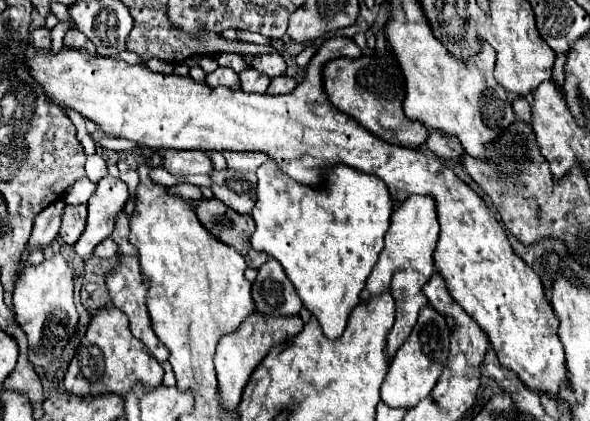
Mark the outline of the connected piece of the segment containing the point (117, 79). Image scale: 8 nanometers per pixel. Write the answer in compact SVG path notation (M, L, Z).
M332 37L322 43L312 61L308 63L304 79L298 87L288 95L254 95L244 93L242 89L232 91L226 87L210 89L204 83L196 83L192 77L178 75L162 75L150 71L146 65L128 65L120 59L112 57L92 57L84 51L62 49L58 55L50 51L36 53L30 49L30 57L26 65L34 79L44 87L50 101L60 107L70 107L98 123L102 131L110 137L124 137L140 143L140 147L152 149L198 149L198 151L262 151L270 159L278 163L278 167L288 173L294 181L318 189L324 183L324 173L334 165L348 165L368 175L376 175L382 179L394 201L402 203L410 195L430 195L436 201L436 213L440 221L440 237L434 249L434 267L446 281L446 287L454 301L480 325L486 333L492 349L496 351L500 363L512 369L526 387L558 395L560 383L568 381L564 349L558 339L558 317L544 295L542 281L538 275L512 251L510 241L496 221L494 213L486 207L482 197L470 189L462 179L458 179L452 169L440 161L438 157L430 157L416 149L398 147L386 143L366 131L360 123L356 123L350 115L336 109L326 97L322 85L322 69L330 59L348 57L358 59L362 51L348 37Z

